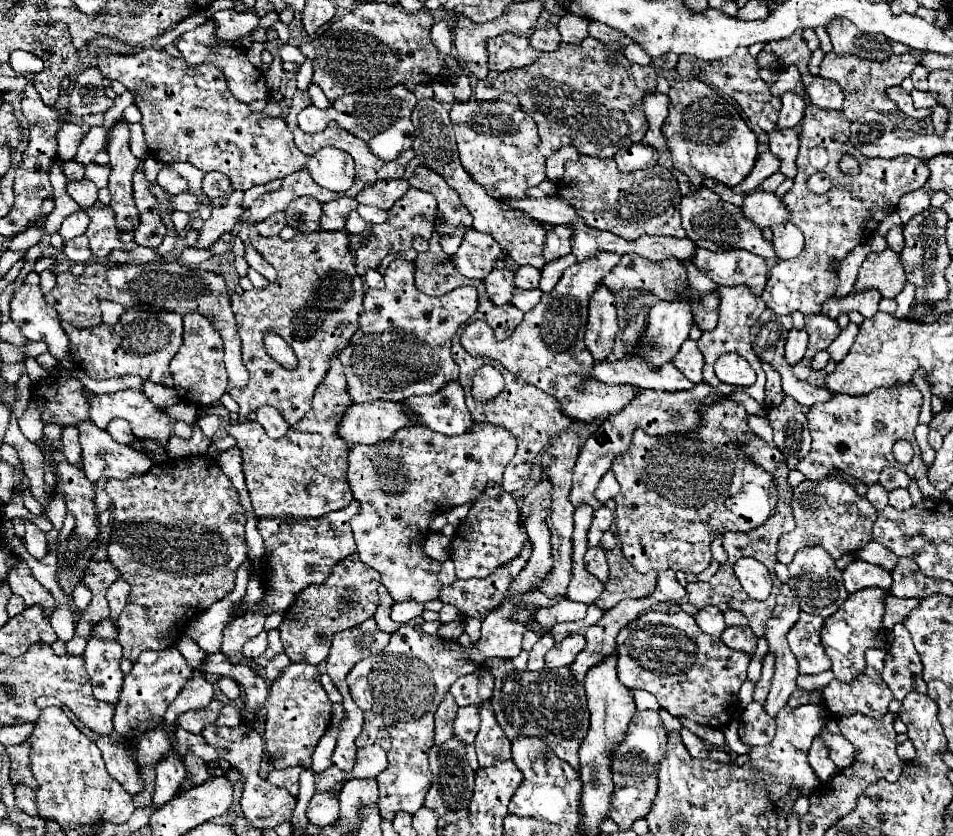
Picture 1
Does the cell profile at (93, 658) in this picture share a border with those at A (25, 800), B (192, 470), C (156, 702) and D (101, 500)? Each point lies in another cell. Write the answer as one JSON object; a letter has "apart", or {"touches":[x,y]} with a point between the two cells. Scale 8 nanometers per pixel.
{"A":"apart","B":{"touches":[121,648]},"C":{"touches":[121,689]},"D":"apart"}

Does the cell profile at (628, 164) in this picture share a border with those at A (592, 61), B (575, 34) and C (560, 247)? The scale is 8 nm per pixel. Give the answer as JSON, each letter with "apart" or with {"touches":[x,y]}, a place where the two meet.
{"A":{"touches":[626,146]},"B":"apart","C":"apart"}

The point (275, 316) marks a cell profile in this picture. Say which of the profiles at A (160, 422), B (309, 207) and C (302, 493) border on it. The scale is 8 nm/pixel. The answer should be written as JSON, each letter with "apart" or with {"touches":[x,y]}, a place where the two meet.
{"A":"apart","B":{"touches":[309,234]},"C":{"touches":[315,390]}}

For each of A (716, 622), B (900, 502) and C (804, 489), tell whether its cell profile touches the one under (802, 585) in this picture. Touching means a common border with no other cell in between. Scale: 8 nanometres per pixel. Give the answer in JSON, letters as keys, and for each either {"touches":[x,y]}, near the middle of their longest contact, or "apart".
{"A":"apart","B":"apart","C":{"touches":[813,546]}}

